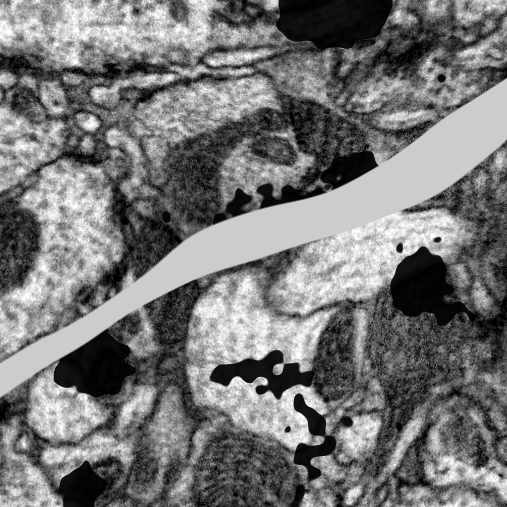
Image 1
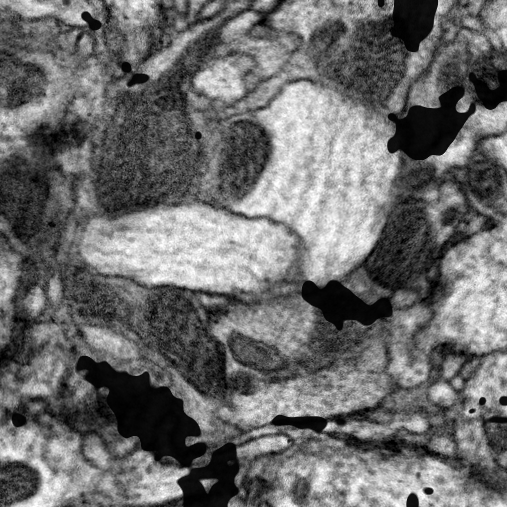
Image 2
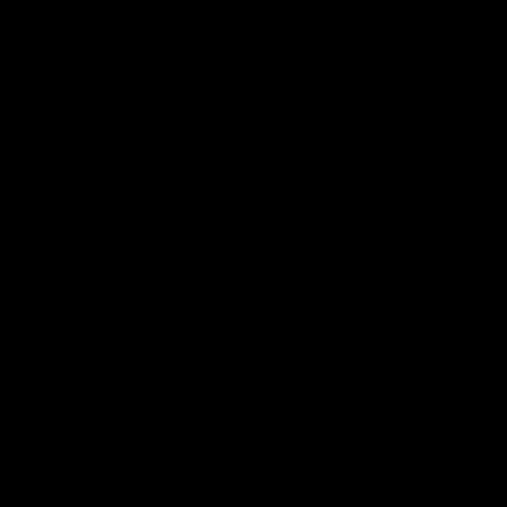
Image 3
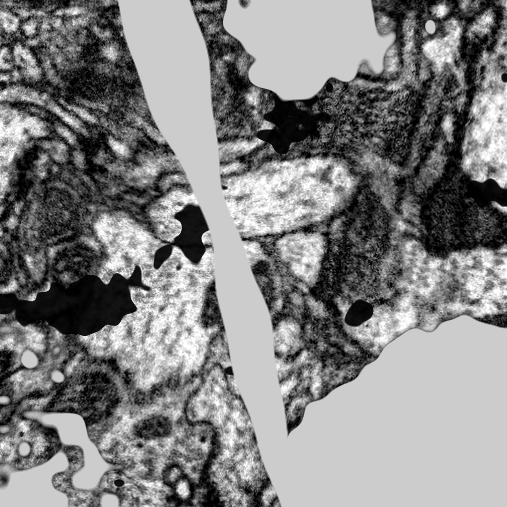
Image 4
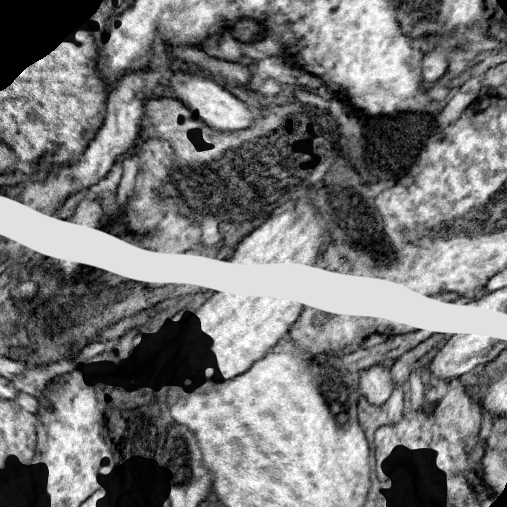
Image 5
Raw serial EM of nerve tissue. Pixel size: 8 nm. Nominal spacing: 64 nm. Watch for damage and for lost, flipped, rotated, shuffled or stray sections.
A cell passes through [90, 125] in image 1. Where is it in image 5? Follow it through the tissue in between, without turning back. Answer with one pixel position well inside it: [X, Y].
[2, 387]

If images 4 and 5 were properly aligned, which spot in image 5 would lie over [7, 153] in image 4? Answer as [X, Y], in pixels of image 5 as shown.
[92, 440]

